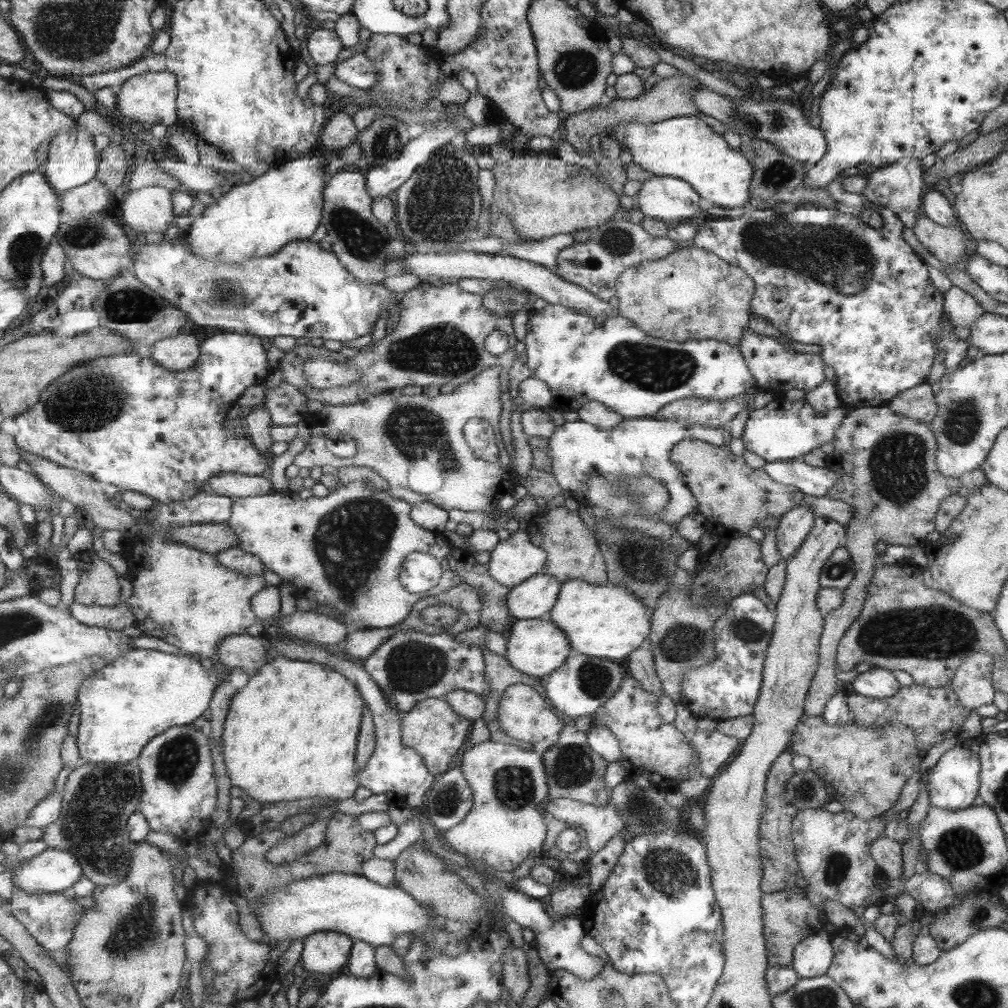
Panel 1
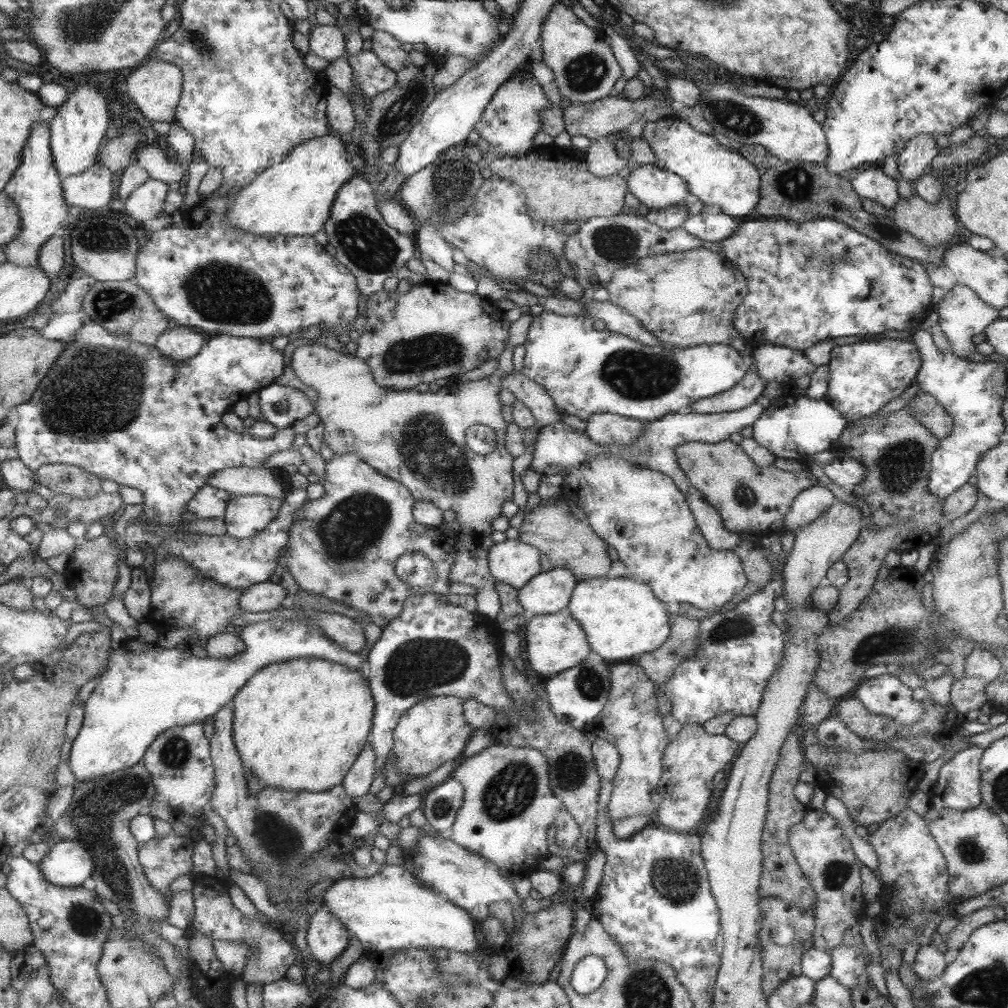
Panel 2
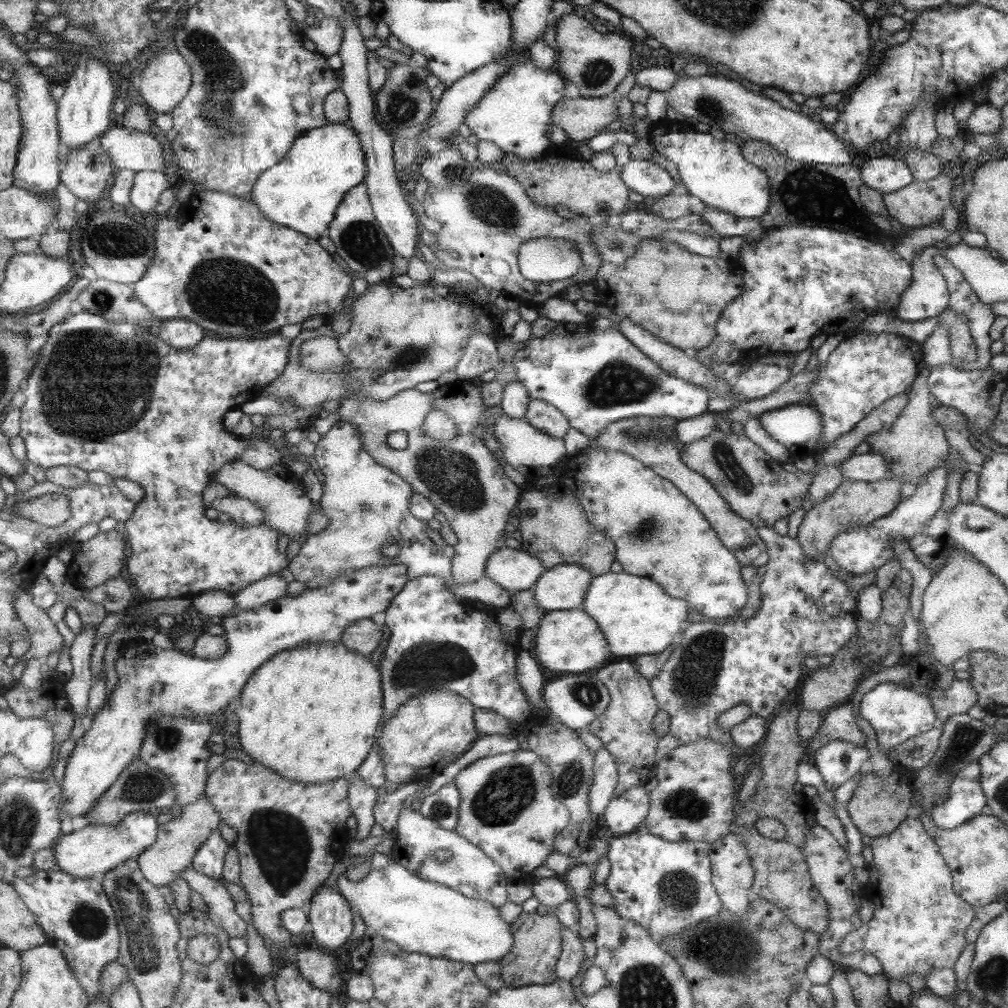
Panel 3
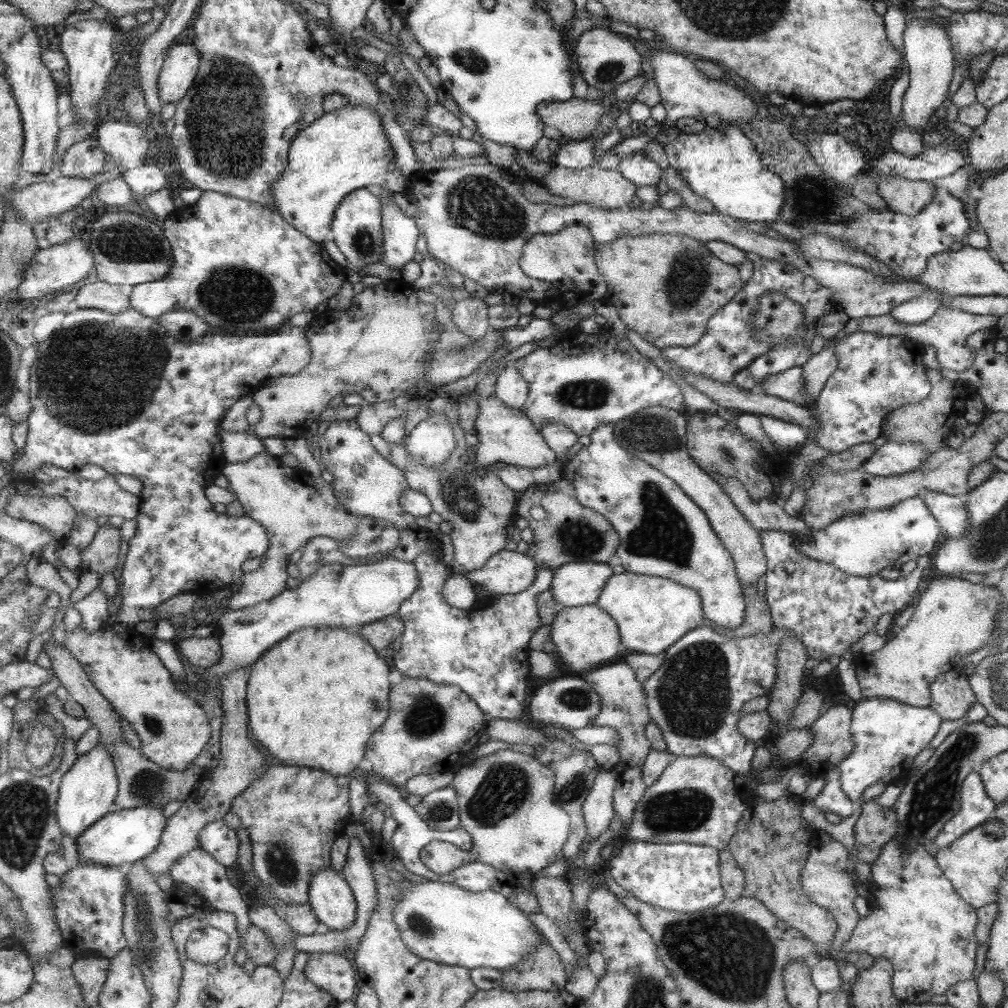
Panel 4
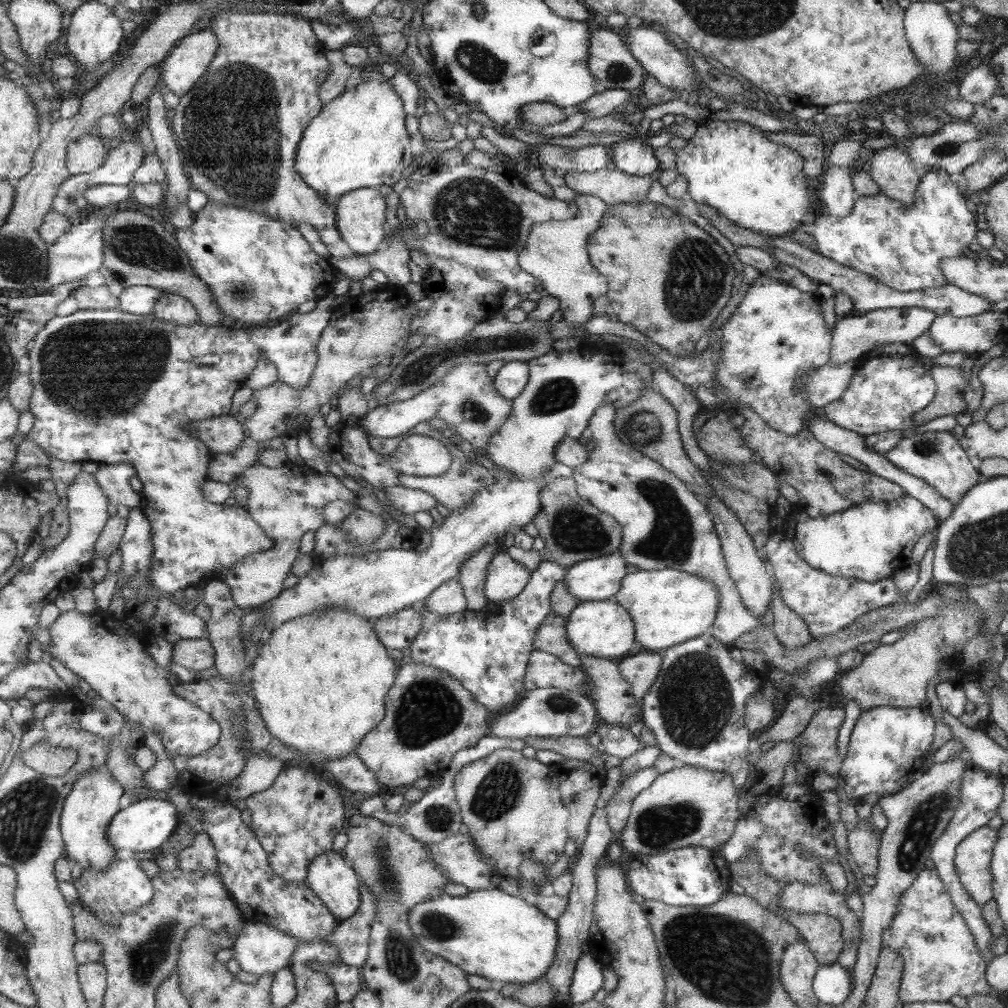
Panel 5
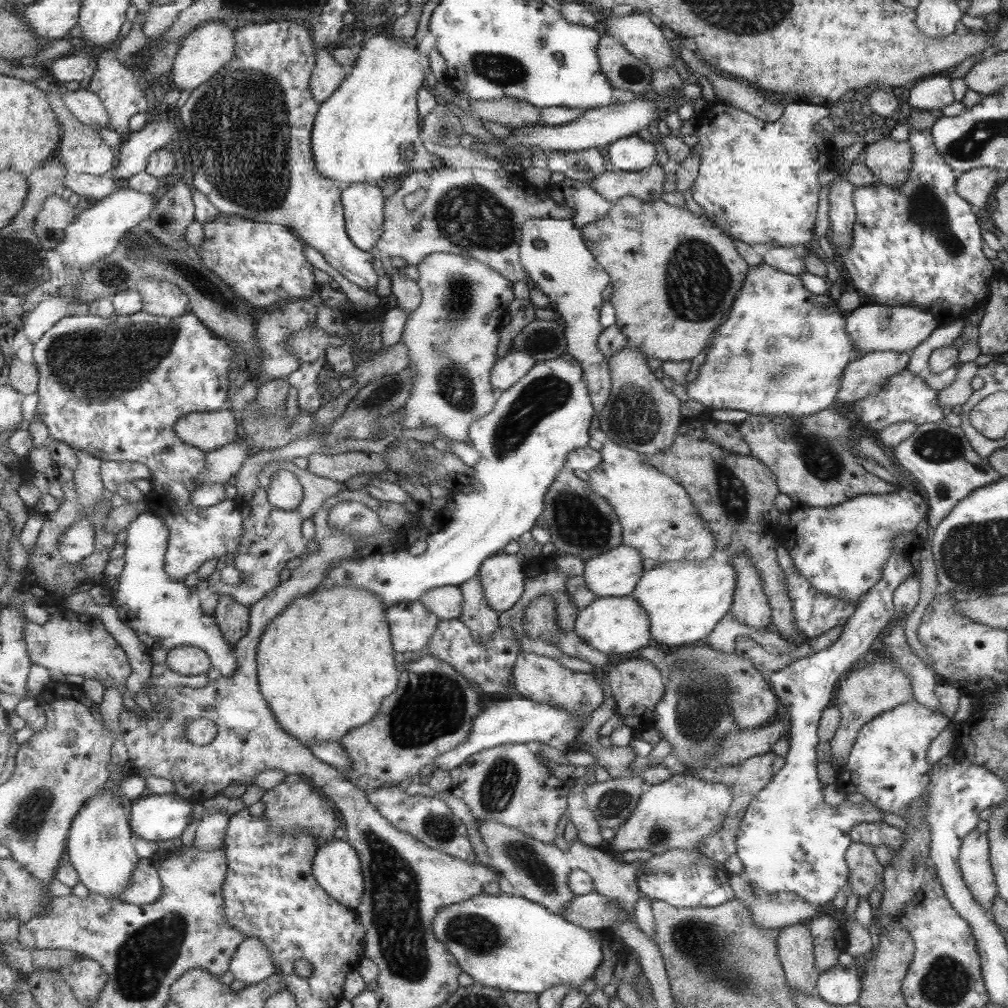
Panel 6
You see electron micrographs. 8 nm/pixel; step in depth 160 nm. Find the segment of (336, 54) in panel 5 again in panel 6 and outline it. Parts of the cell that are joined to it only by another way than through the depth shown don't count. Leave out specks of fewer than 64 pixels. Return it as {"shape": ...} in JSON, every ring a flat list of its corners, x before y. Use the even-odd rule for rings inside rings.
{"shape":[[331,48,318,49,311,81,314,97,323,104,339,89,348,74,349,70,331,55]]}

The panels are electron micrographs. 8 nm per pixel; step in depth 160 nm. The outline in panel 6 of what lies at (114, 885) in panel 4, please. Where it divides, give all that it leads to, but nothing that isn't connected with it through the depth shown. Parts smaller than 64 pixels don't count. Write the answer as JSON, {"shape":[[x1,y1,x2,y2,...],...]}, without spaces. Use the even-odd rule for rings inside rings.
{"shape":[[151,857,141,859,135,868,133,884,118,898,132,905,150,905,159,900,163,892,162,876,151,864]]}

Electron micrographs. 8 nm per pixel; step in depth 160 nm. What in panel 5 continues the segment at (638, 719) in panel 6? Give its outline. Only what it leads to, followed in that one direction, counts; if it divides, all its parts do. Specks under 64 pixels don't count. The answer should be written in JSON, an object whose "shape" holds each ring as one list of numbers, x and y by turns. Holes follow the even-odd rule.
{"shape":[[639,653,618,660,621,676,631,685,630,695,637,706,642,706,642,698,655,682,661,668,661,656,658,653]]}

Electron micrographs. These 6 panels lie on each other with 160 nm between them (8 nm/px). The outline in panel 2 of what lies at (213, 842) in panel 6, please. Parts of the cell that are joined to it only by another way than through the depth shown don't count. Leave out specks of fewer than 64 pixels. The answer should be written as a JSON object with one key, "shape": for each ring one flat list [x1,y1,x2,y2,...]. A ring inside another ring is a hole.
{"shape":[[197,886,197,888,199,888,199,890,195,890,197,911,192,925,211,939,247,943,249,945,248,965,240,978,244,982,251,984,261,982,263,985,285,979,289,968,297,962,298,950,293,948,291,943,289,944,276,929,263,924,260,917,255,919,246,917,246,914,233,904,230,891,227,892,227,902,215,902,215,892,211,898,207,898,207,889,203,886]]}

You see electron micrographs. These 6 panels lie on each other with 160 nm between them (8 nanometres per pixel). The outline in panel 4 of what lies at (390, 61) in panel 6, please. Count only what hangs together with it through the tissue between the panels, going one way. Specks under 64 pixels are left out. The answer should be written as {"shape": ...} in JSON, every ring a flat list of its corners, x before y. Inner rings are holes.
{"shape":[[353,105,325,113,322,118,308,126,299,137,292,142,290,165,286,172,274,182,274,208,282,213,293,226,306,234,315,242,322,243,332,233,334,213,345,197,354,190,371,188,407,194,413,183,410,177,403,174,398,167,397,154,387,139,386,127,382,125,381,115,373,106]]}

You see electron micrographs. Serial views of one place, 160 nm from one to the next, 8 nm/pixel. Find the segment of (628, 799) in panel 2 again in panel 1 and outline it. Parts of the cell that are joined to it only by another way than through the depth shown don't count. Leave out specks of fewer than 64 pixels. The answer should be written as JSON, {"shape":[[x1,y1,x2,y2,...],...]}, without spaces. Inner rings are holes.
{"shape":[[625,672,618,692,592,716,591,724,605,725,619,741,620,760,618,763,625,770,625,781,629,783,634,782,633,777,636,776,643,776,651,784,655,784,658,780,673,778,685,780,697,775,698,754,696,750,689,744,690,740,687,740,687,737,683,736,673,726,673,723,666,723,661,720,659,713,656,711,656,704,656,698,651,693,643,690,641,685],[554,798,544,802,542,809,553,819,576,828,582,834,590,853,602,850,613,836,625,828,625,821,617,817,619,813,611,802,605,807,594,808,582,806,570,798]]}

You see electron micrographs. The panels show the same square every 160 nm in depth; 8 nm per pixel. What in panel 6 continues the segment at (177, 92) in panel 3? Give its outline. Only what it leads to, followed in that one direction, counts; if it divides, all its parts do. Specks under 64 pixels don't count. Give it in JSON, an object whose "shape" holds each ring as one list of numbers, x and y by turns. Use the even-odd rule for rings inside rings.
{"shape":[[212,21,199,26,182,40,181,48,171,70,173,87,190,92,209,81,236,55,235,28,228,22]]}

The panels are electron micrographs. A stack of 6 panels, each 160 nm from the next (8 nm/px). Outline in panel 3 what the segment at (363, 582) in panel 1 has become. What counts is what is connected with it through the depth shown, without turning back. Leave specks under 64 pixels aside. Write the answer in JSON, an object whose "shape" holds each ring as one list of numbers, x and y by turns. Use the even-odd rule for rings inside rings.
{"shape":[[337,421,333,427,321,436,314,457,319,469,324,473,323,497,321,509,328,516,328,525,320,532,309,535,289,567,296,576,296,580,304,582,307,589,317,589,325,586,332,578,336,578,346,570,363,570,369,566,391,566,392,564,406,564,408,566,408,580,415,580,423,576,433,575,442,578,454,593,470,601,478,600,487,607,505,609,508,607,509,592,494,580,483,577,477,582,455,584,452,573,452,560,456,554,455,546,443,541,443,536,437,530,429,529,427,521,419,520,410,509,414,490,408,487,405,479,399,477,391,468,375,461,369,451,362,445,362,434,357,426,350,422],[226,496,215,500,212,508,218,512,226,512,232,516,233,522,239,526,251,528,257,524,265,524,266,512,259,503,241,497],[390,544,398,544,400,551,396,557,387,556,382,550]]}

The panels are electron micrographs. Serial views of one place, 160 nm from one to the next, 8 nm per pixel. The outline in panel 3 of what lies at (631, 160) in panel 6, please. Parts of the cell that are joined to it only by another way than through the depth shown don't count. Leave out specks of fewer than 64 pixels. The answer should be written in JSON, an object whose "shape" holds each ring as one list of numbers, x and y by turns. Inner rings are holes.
{"shape":[[647,159,630,160,623,165,620,174,628,190,643,197,651,196,654,200,680,190,679,183,673,180,667,170]]}

